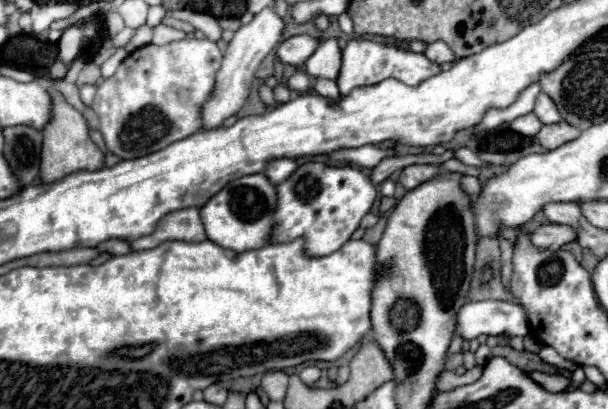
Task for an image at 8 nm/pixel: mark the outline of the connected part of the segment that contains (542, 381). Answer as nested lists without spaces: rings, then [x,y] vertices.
[[[538,371],[526,373],[526,375],[528,375],[534,383],[538,383],[542,389],[546,389],[546,391],[550,391],[550,393],[564,391],[564,389],[568,387],[568,383],[570,383],[570,379],[564,377],[564,375],[544,375],[544,373],[538,373]]]

